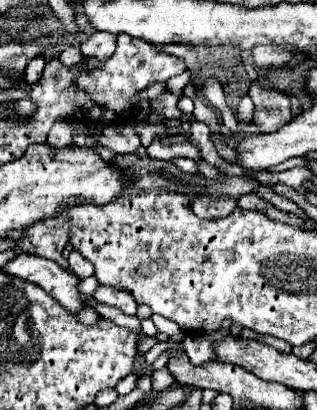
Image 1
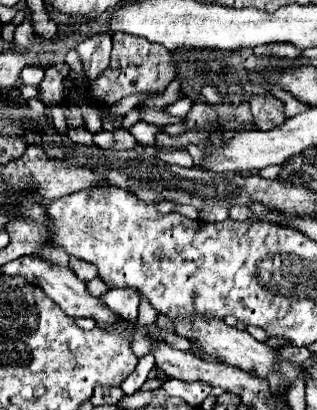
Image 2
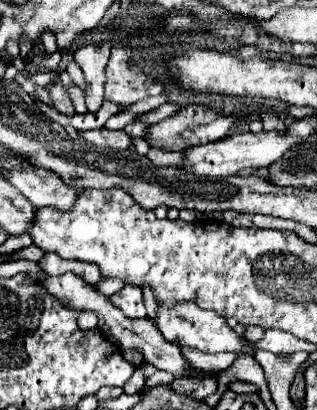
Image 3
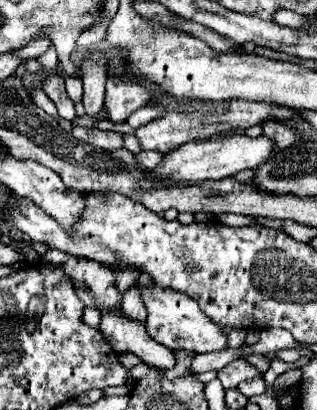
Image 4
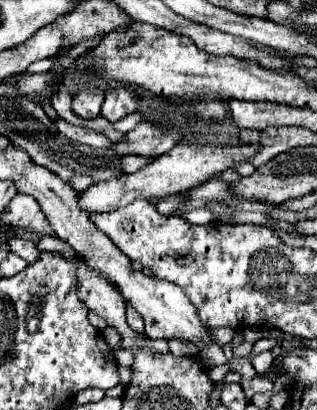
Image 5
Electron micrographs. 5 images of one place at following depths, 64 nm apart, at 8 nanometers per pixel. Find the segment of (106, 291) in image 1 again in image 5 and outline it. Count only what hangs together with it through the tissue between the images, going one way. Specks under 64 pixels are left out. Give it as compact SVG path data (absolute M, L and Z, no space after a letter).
M128 308L126 318L128 318L130 328L132 328L134 332L138 332L138 334L142 334L142 332L144 332L144 320L142 320L142 316L140 316L140 314L138 314L134 308Z

